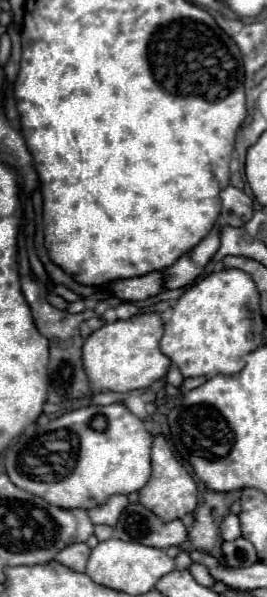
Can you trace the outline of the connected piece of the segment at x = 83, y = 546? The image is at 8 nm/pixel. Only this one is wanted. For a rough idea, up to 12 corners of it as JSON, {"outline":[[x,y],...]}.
{"outline":[[73,543],[61,549],[57,563],[85,571],[91,549],[87,543]]}

